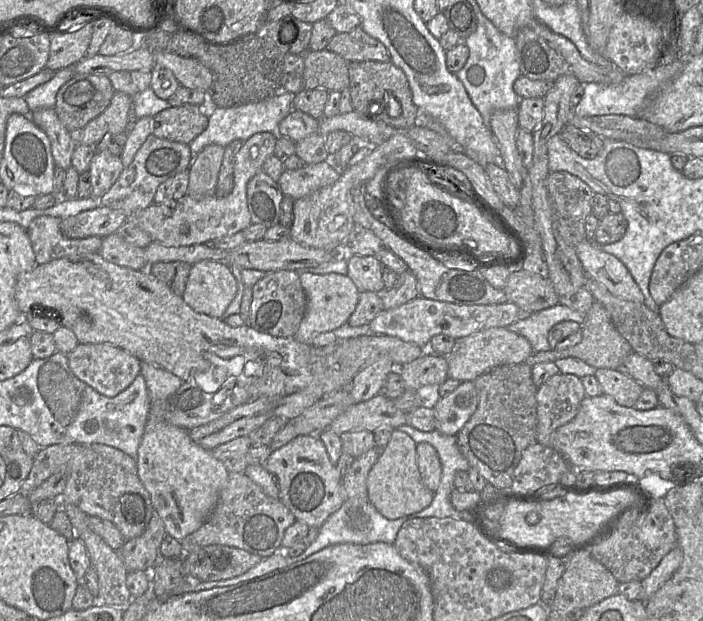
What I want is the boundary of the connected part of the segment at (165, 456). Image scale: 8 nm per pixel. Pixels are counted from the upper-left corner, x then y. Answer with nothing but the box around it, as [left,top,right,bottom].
[136,412,229,541]

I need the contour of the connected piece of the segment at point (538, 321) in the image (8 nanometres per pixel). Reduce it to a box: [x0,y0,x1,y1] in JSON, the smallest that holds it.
[507,303,586,352]

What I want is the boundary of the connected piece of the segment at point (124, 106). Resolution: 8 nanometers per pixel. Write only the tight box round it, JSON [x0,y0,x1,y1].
[81,92,133,147]

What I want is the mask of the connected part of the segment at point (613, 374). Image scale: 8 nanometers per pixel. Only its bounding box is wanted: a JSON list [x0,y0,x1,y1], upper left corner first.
[595,369,644,408]

